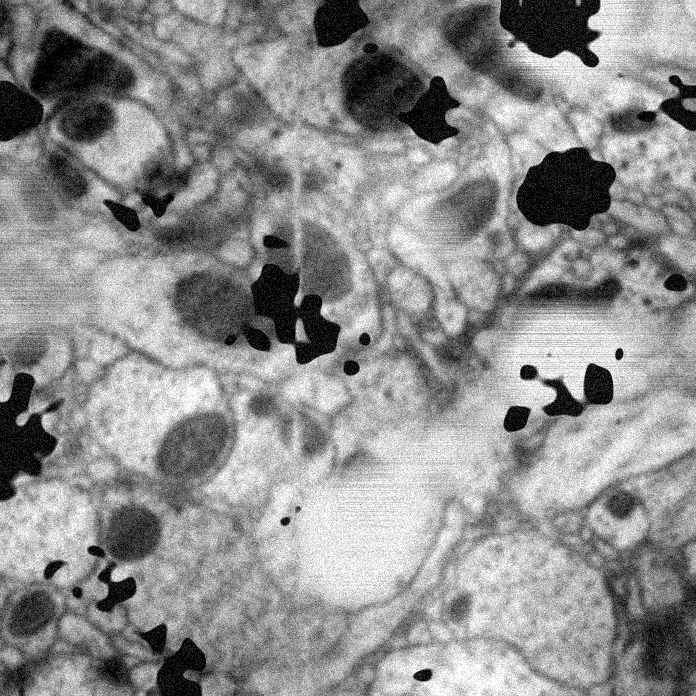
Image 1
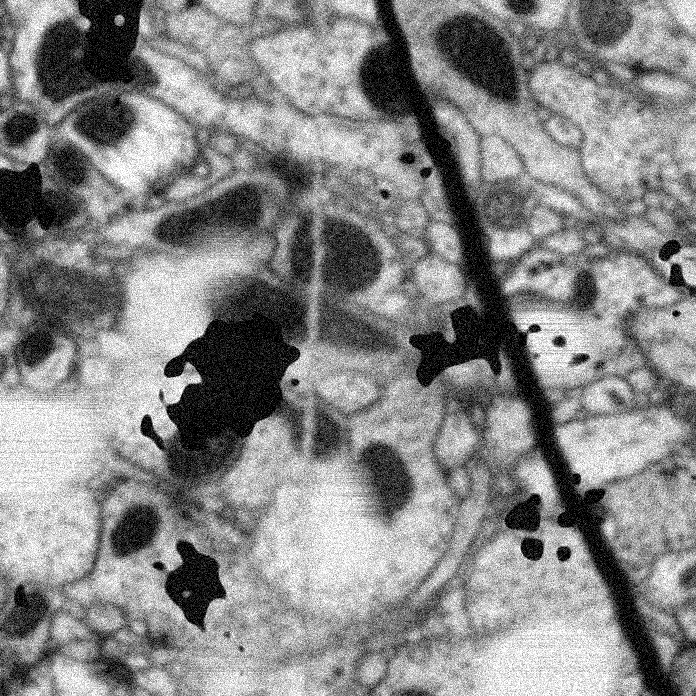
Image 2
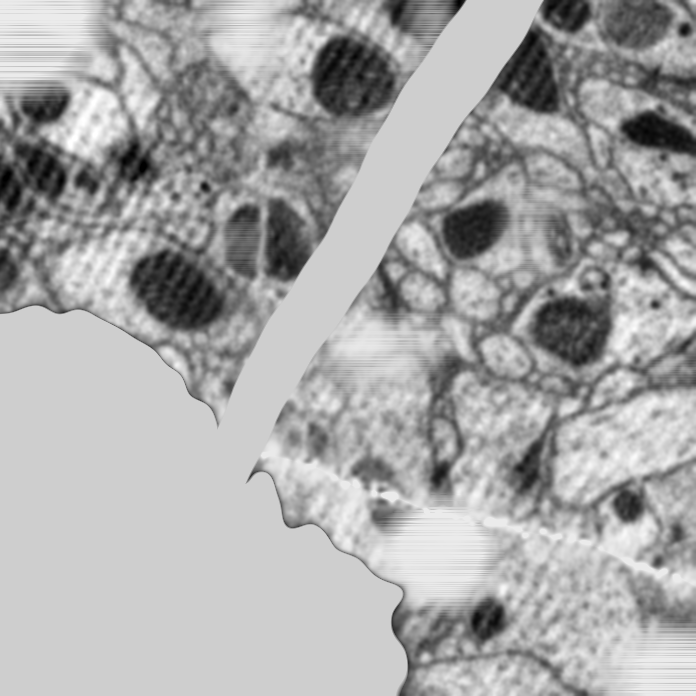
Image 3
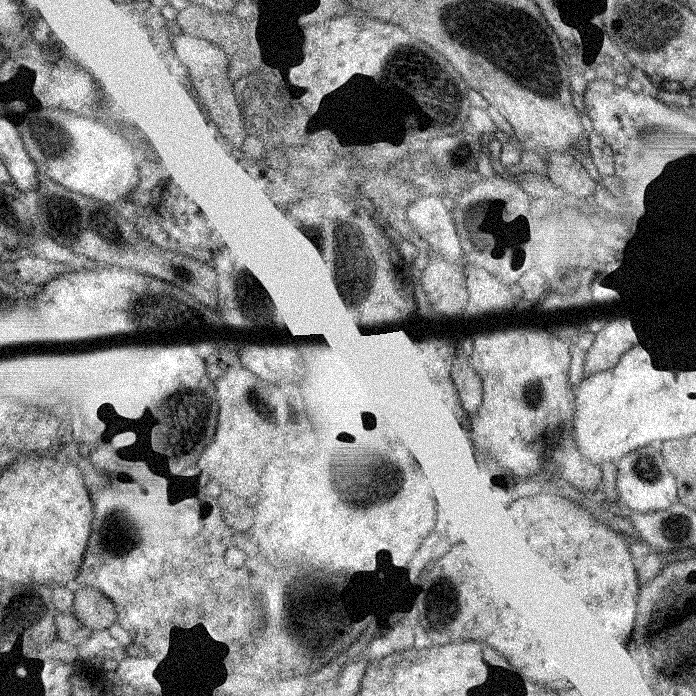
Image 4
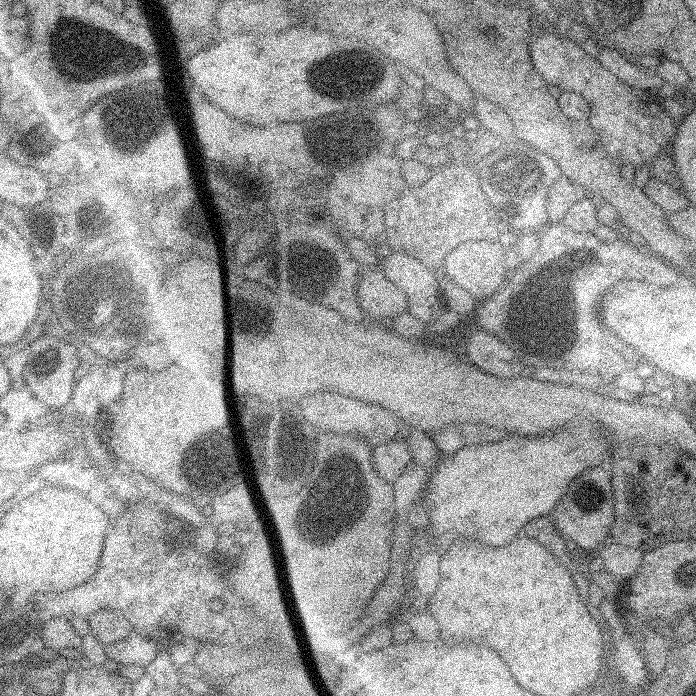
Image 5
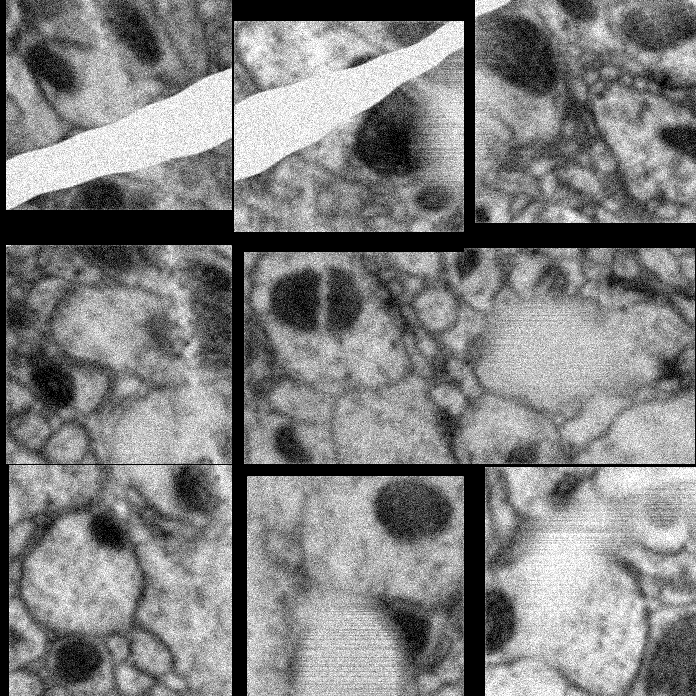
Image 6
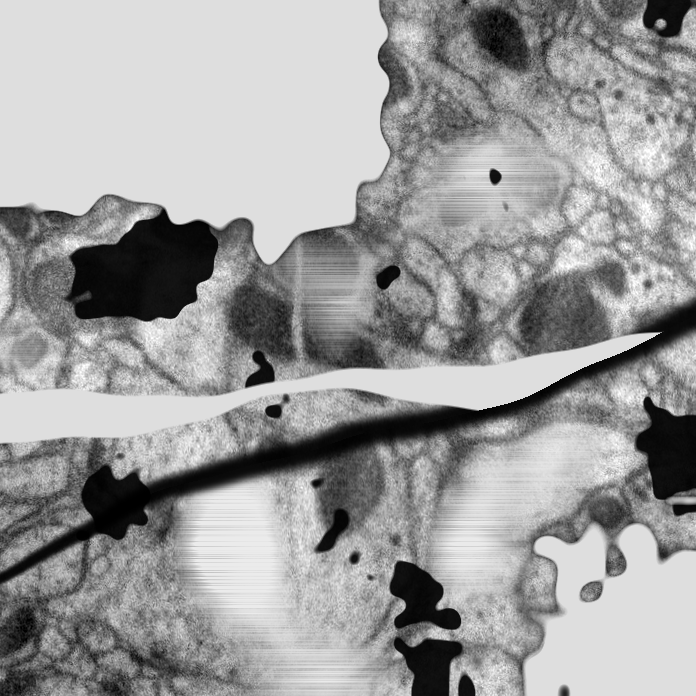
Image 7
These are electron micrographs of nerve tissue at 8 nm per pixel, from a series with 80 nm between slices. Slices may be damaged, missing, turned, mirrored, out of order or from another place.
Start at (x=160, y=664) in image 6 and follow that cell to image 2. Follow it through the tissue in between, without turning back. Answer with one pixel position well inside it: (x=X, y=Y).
(x=104, y=620)

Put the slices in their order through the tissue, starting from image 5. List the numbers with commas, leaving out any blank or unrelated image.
5, 7, 2, 1, 3, 4, 6

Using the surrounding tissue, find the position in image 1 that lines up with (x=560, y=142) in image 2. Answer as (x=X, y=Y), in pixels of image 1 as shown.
(x=581, y=133)

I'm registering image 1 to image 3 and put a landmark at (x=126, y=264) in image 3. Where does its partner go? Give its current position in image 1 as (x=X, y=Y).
(x=150, y=276)

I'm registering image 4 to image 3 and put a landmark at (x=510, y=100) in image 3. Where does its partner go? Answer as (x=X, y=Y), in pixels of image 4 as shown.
(x=517, y=85)

